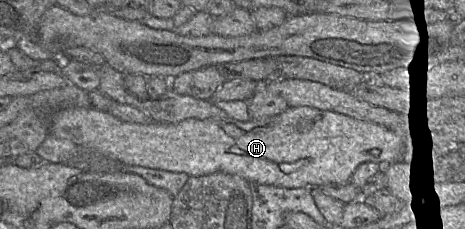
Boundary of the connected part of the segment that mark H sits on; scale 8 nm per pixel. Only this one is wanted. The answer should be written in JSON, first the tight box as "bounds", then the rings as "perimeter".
{"bounds":[50,106,404,189],"perimeter":[[[92,106],[89,107],[67,107],[58,110],[51,122],[50,134],[54,137],[68,140],[80,147],[95,150],[111,160],[127,165],[141,166],[152,169],[166,170],[171,172],[182,172],[190,177],[204,176],[215,172],[224,172],[238,175],[254,185],[269,185],[286,189],[293,188],[315,188],[328,184],[345,184],[352,175],[355,168],[362,163],[376,163],[380,167],[386,167],[390,163],[395,163],[398,157],[398,149],[402,147],[404,136],[381,124],[364,121],[343,115],[334,111],[319,110],[309,106],[287,107],[283,112],[275,116],[269,116],[258,120],[238,121],[233,120],[229,115],[225,117],[209,117],[204,119],[187,118],[177,123],[130,123],[121,120],[108,111],[100,111]]]}

